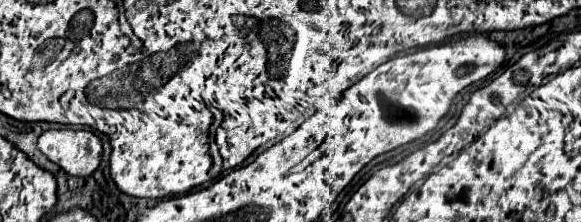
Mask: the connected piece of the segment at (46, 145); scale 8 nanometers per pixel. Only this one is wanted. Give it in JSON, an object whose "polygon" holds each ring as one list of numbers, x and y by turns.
{"polygon":[[51,129,39,137,39,149,49,161,75,177,91,175,101,161,101,139,87,129]]}

